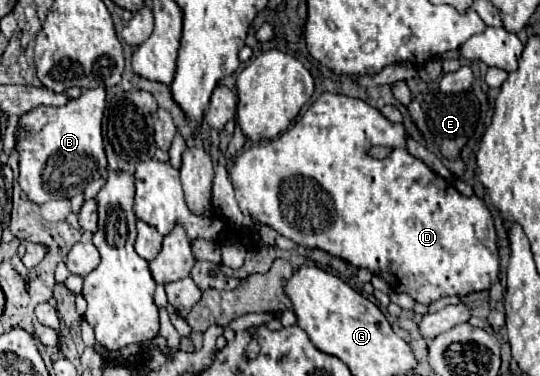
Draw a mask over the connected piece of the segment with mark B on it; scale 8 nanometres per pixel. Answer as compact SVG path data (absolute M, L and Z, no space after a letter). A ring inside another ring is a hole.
M84 89L78 99L62 107L36 107L22 115L16 137L20 149L20 187L42 205L50 199L70 199L86 185L106 173L106 153L102 143L102 113L106 107L106 89Z

